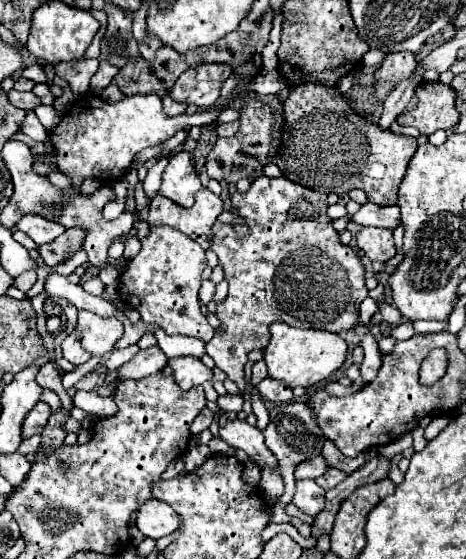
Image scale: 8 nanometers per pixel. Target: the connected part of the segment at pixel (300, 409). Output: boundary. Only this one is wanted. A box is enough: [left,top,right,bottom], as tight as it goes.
[262,401,324,538]

